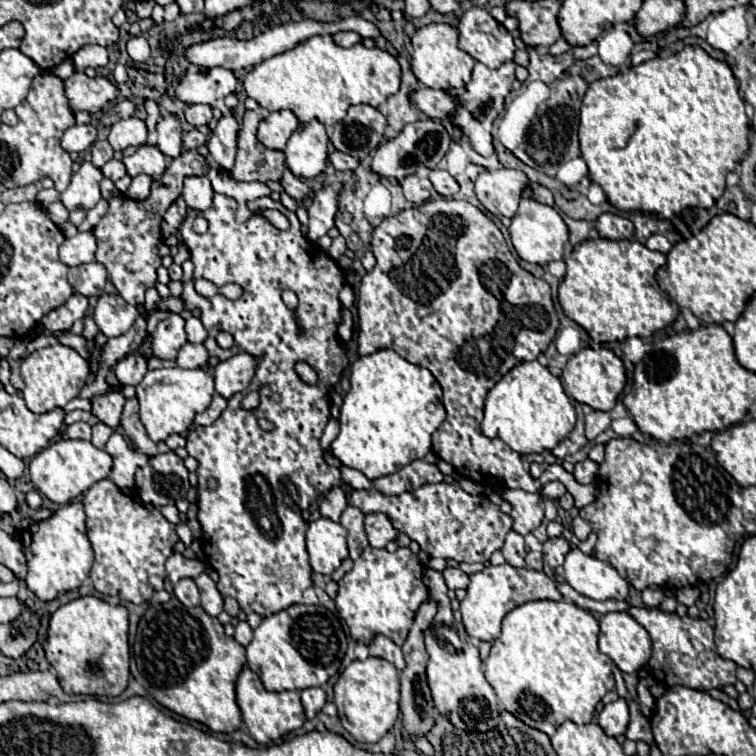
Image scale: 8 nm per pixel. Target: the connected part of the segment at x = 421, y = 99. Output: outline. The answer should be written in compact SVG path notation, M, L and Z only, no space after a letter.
M426 86L410 92L408 100L410 100L410 104L414 104L414 108L424 112L428 118L440 118L440 120L450 118L450 114L454 112L454 106L456 106L454 98L448 92L426 88Z

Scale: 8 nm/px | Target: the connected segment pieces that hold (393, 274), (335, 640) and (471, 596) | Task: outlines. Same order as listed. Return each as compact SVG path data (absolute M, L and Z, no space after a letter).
M448 198L448 200L430 200L430 202L424 202L424 204L416 206L416 208L402 210L402 212L396 214L396 216L384 218L384 220L376 226L376 230L374 230L374 234L372 234L370 246L372 246L372 252L374 252L374 256L376 256L376 266L374 266L370 272L364 274L362 284L360 284L360 290L358 290L358 354L360 354L360 356L366 356L366 354L374 354L374 352L378 352L378 350L382 350L382 348L392 348L394 352L398 352L398 354L400 354L402 358L406 358L408 362L418 364L418 366L424 366L424 368L428 368L428 370L434 374L434 378L438 380L438 384L442 386L442 392L444 392L442 404L444 404L444 408L446 408L446 420L444 420L442 426L432 434L432 452L434 452L440 460L452 464L460 476L466 476L466 478L470 478L470 480L474 480L474 482L478 482L478 484L482 484L482 486L522 488L522 490L528 490L528 492L538 492L547 482L559 481L564 484L566 490L574 496L576 508L584 508L584 506L592 504L592 502L596 500L596 496L598 496L596 486L592 486L592 484L586 484L586 486L584 486L584 484L578 484L578 482L574 480L574 476L572 476L570 472L566 472L566 470L558 464L548 465L547 470L538 480L532 478L532 474L530 474L530 462L528 462L524 456L520 456L518 452L514 452L514 450L512 450L508 444L504 444L502 440L486 438L486 436L482 434L482 430L480 430L480 424L478 424L476 418L474 418L474 416L482 416L482 408L484 408L484 400L486 400L488 390L490 390L508 370L512 370L516 364L522 364L522 362L526 362L526 360L536 360L536 356L538 356L540 352L544 352L544 350L548 348L548 344L552 342L552 338L554 338L554 334L556 334L556 330L558 330L558 316L556 316L556 310L554 310L554 304L552 304L550 286L548 286L544 280L534 278L530 272L526 272L526 270L518 264L518 260L516 260L516 258L512 256L512 252L508 250L506 240L504 240L502 232L498 230L498 226L496 226L482 210L478 210L476 206L472 206L472 204L466 202L466 200L452 200L452 198Z
M292 604L290 608L276 612L260 622L260 626L254 630L252 642L246 646L246 664L250 670L258 672L258 676L264 682L266 690L282 692L282 690L304 690L312 686L322 686L332 678L346 652L346 634L342 630L340 620L324 606L304 606L304 604Z
M510 564L486 566L482 572L476 572L470 576L468 594L460 602L464 628L476 640L494 642L500 636L502 618L516 606L526 604L530 600L562 600L562 594L556 582L544 572L530 570L530 568L514 568Z

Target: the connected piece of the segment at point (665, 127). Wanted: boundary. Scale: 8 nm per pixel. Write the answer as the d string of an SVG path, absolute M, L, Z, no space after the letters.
M684 46L682 52L676 52L668 58L654 58L648 62L642 62L626 72L618 72L616 76L610 78L602 78L596 80L588 86L584 98L582 98L582 106L580 106L580 130L578 130L578 138L580 138L580 156L586 160L588 168L590 168L590 180L596 182L608 202L622 210L622 212L630 212L630 210L642 210L642 212L650 212L656 214L658 218L672 218L678 212L682 212L688 206L702 206L702 208L710 208L724 192L726 188L726 174L734 170L736 160L740 162L742 156L748 152L748 132L750 132L750 120L744 112L744 100L738 94L738 82L730 70L730 66L726 62L720 62L712 56L708 56L700 46Z

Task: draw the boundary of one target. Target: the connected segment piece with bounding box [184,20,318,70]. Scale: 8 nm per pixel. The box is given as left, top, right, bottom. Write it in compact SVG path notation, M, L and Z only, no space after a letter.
M310 20L284 22L284 24L270 26L266 32L260 32L258 36L254 36L250 40L220 36L220 38L208 40L208 42L198 42L198 44L192 44L184 54L192 64L200 64L200 66L206 66L206 68L222 66L222 68L228 68L228 70L240 70L240 68L250 70L252 66L260 64L262 60L266 60L270 56L276 56L276 54L282 54L282 52L288 52L290 48L296 48L298 44L306 42L310 36L316 36L316 34L318 34L318 26Z

